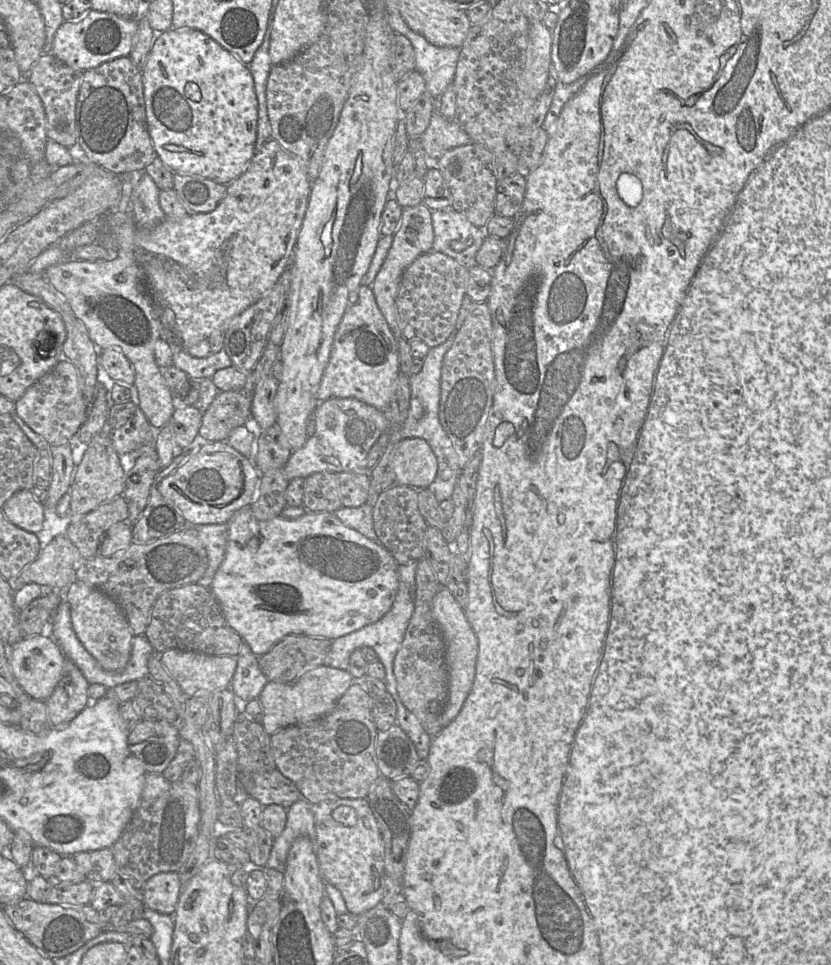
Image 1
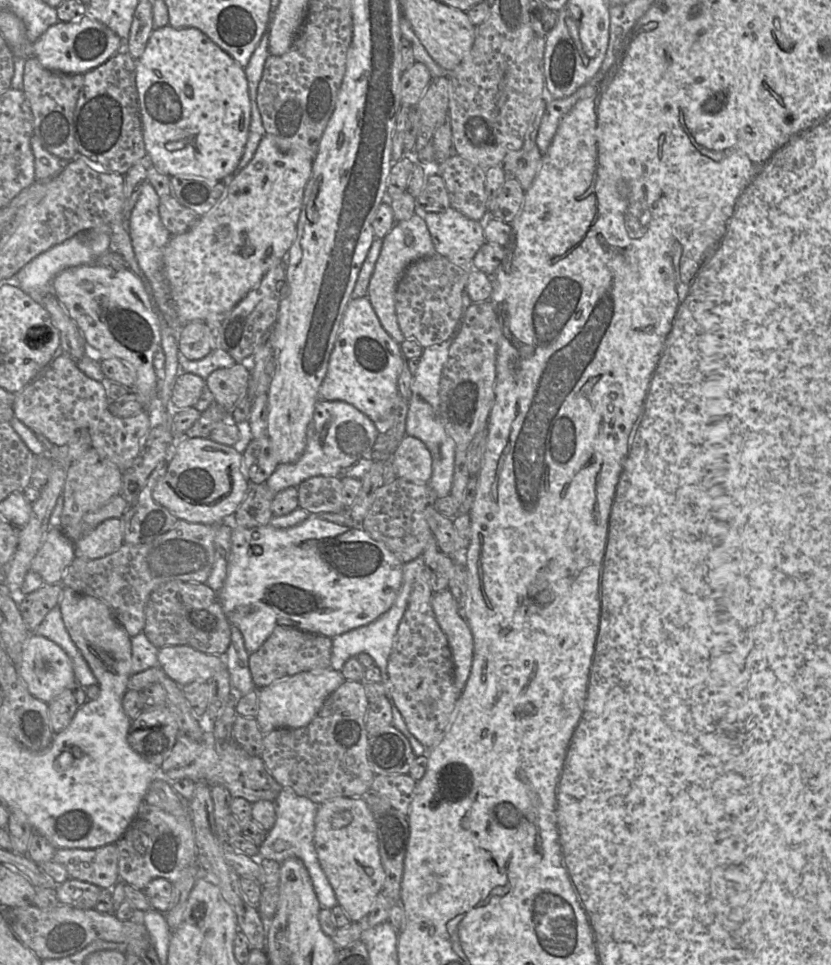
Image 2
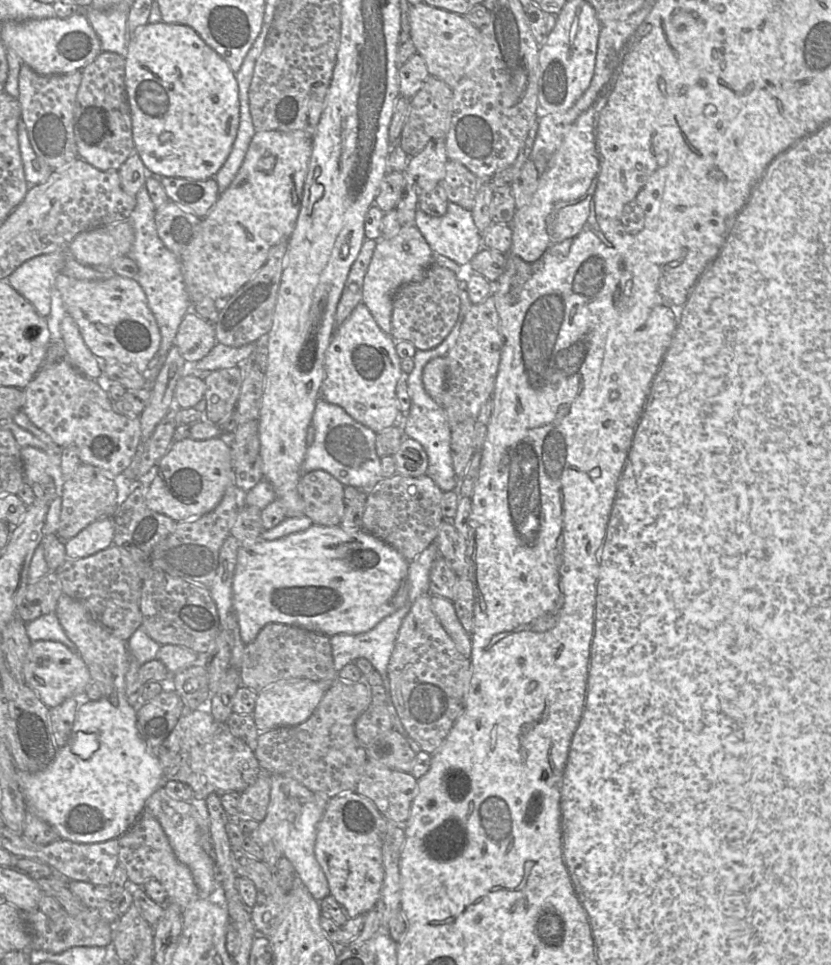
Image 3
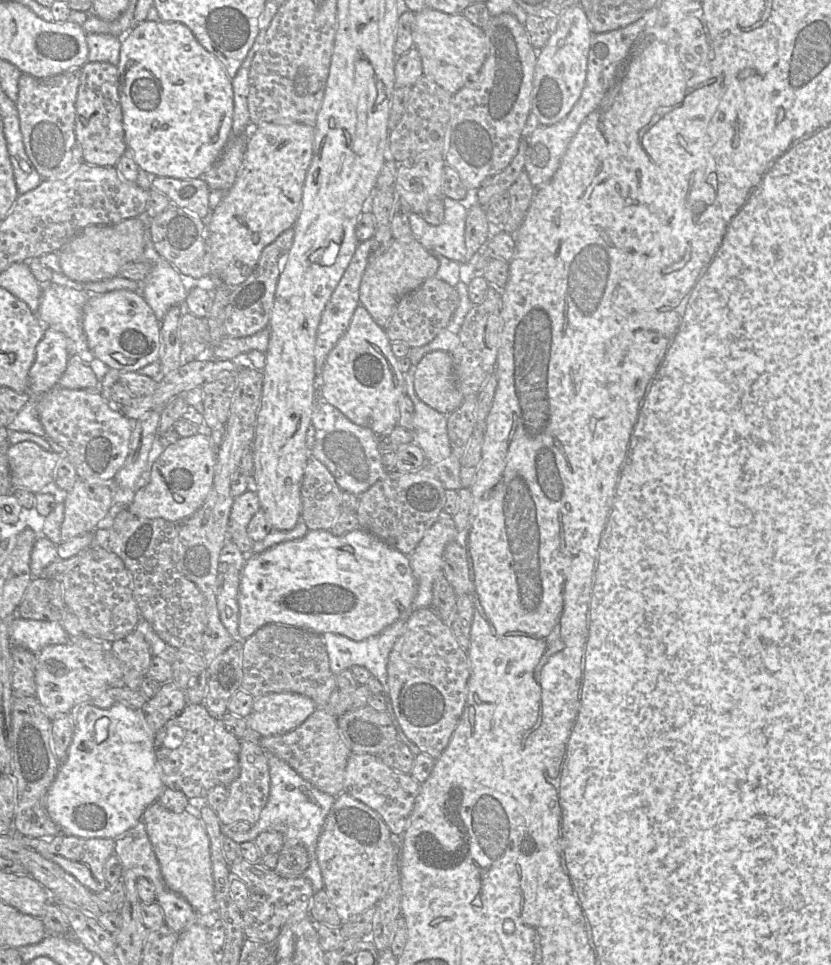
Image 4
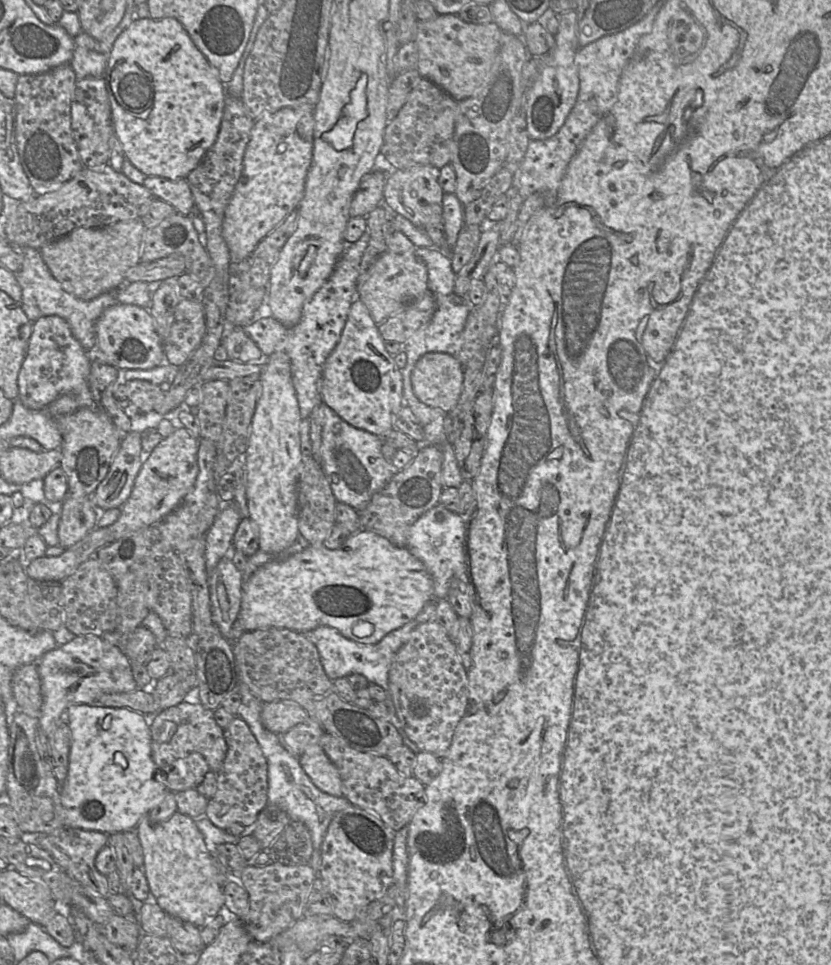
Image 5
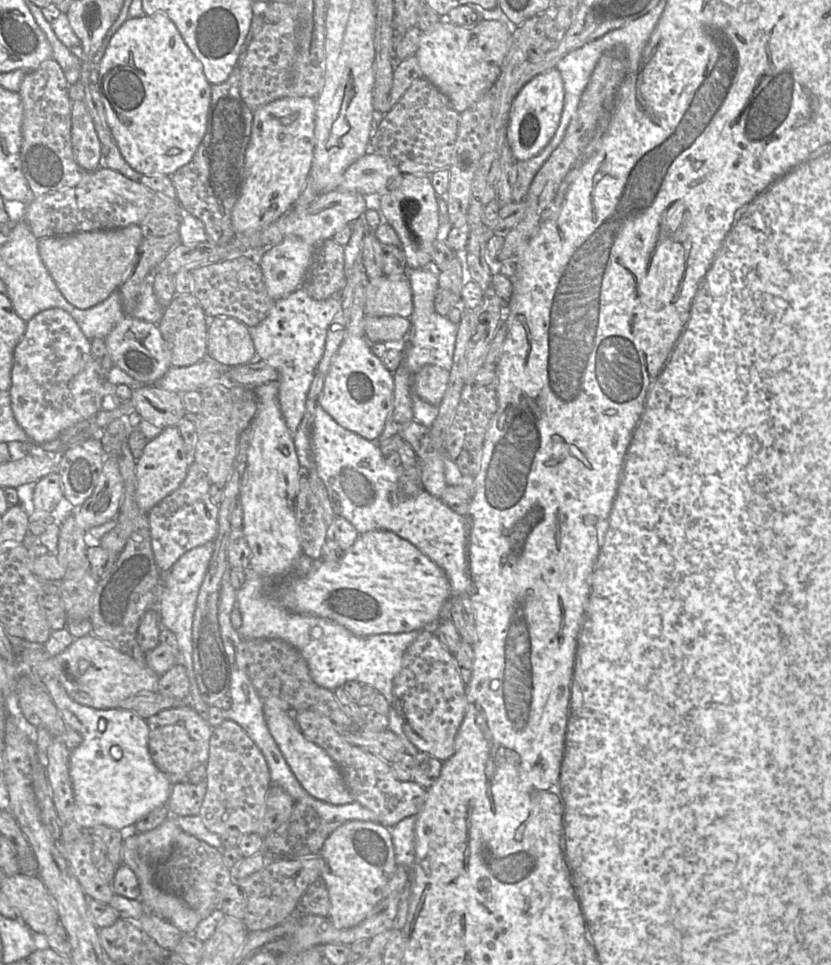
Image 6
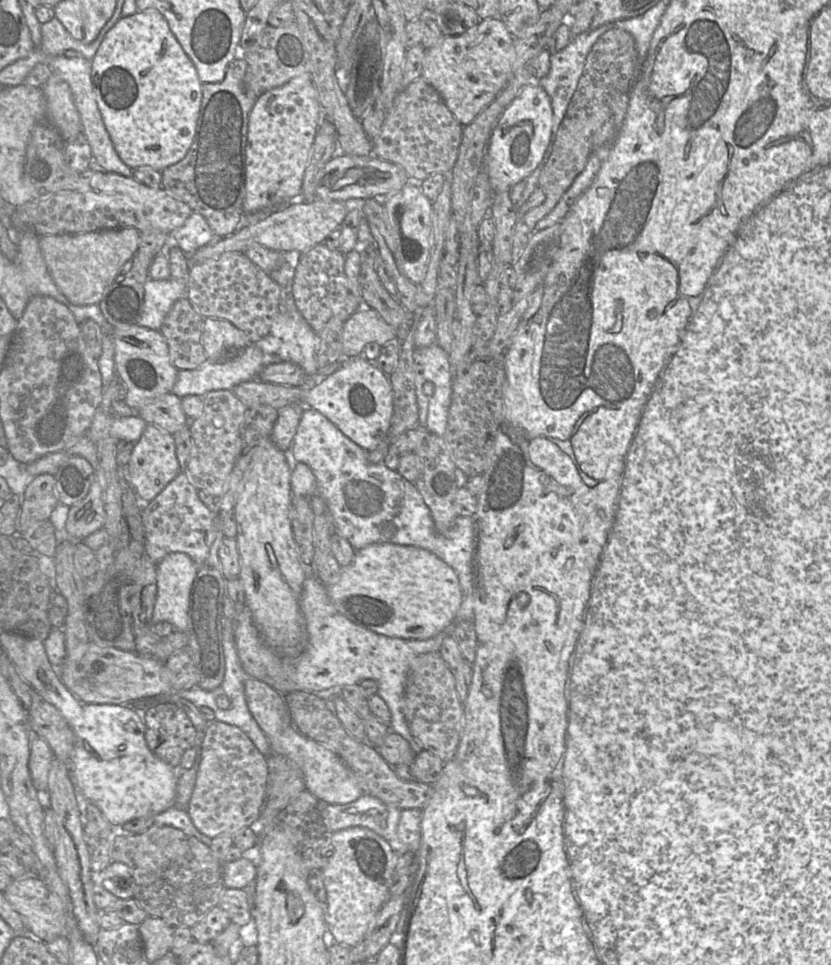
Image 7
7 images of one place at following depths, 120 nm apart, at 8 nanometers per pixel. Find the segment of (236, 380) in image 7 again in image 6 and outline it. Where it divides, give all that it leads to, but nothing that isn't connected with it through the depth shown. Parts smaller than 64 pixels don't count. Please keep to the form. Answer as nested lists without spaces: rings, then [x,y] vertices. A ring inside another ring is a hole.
[[[206,355],[191,366],[169,367],[166,374],[153,386],[178,394],[189,391],[200,392],[216,384],[223,384],[225,387],[231,388],[240,384],[231,382],[227,377],[227,371],[230,367],[232,366],[220,364]]]

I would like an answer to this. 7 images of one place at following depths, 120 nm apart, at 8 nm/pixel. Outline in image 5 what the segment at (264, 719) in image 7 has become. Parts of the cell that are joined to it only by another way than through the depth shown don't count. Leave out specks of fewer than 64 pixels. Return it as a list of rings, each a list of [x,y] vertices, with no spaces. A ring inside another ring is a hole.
[[[320,745],[309,746],[299,756],[299,762],[317,788],[332,796],[343,796],[339,770]]]

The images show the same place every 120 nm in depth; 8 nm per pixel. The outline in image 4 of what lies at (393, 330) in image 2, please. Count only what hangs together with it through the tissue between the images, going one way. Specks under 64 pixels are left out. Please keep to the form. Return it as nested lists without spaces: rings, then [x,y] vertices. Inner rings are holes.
[[[413,236],[392,240],[388,248],[375,260],[368,262],[363,273],[359,300],[373,320],[385,327],[401,297],[416,290],[426,279],[435,276],[439,262]]]

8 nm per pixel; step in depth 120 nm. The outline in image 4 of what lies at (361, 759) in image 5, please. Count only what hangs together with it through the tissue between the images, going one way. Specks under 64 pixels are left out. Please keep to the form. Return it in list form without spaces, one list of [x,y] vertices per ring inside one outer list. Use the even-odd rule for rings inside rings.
[[[351,753],[344,776],[344,792],[376,811],[395,838],[402,837],[412,813],[420,784],[411,776],[387,766],[377,755]]]

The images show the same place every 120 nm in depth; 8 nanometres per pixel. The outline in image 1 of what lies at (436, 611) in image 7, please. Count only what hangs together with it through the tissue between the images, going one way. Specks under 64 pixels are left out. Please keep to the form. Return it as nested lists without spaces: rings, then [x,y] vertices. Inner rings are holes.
[[[243,508],[227,525],[225,557],[210,589],[227,623],[256,656],[267,653],[289,634],[335,640],[377,622],[391,609],[399,589],[399,565],[381,543],[347,527],[335,514],[306,512],[297,519],[278,516],[262,521]]]

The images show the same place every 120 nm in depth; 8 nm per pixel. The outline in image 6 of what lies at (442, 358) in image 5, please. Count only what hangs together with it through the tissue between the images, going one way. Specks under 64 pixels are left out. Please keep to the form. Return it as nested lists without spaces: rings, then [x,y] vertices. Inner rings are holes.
[[[436,365],[423,366],[414,375],[417,395],[425,402],[438,407],[447,390],[450,371]]]

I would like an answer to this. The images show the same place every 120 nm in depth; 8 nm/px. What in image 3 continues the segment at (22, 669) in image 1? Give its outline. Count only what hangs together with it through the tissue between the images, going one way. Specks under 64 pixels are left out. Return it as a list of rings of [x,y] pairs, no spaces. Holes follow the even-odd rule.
[[[50,640],[32,642],[26,656],[23,673],[24,683],[33,689],[49,708],[56,707],[66,699],[86,692],[92,680],[87,665],[78,653],[71,651],[61,642]]]

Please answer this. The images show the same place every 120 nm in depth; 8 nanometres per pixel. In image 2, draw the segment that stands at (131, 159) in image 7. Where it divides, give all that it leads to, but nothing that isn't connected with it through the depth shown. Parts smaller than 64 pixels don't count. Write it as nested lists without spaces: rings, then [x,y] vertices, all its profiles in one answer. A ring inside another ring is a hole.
[[[169,25],[157,28],[153,30],[142,56],[136,62],[136,87],[147,157],[159,173],[168,176],[193,175],[207,181],[228,181],[235,174],[248,140],[251,107],[244,68],[231,56],[196,28],[173,28]]]

